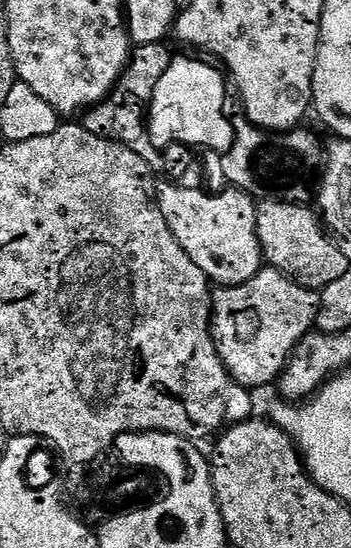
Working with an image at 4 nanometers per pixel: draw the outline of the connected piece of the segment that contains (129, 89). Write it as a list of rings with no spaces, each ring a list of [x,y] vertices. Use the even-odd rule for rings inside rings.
[[[161,42],[134,46],[130,63],[122,73],[122,79],[103,102],[89,107],[81,115],[80,125],[88,132],[92,132],[92,136],[111,138],[113,142],[134,144],[138,137],[142,138],[147,133],[148,107],[153,100],[153,93],[156,92],[160,78],[168,71],[170,63],[176,57],[175,51],[170,51],[168,47],[169,45]]]

